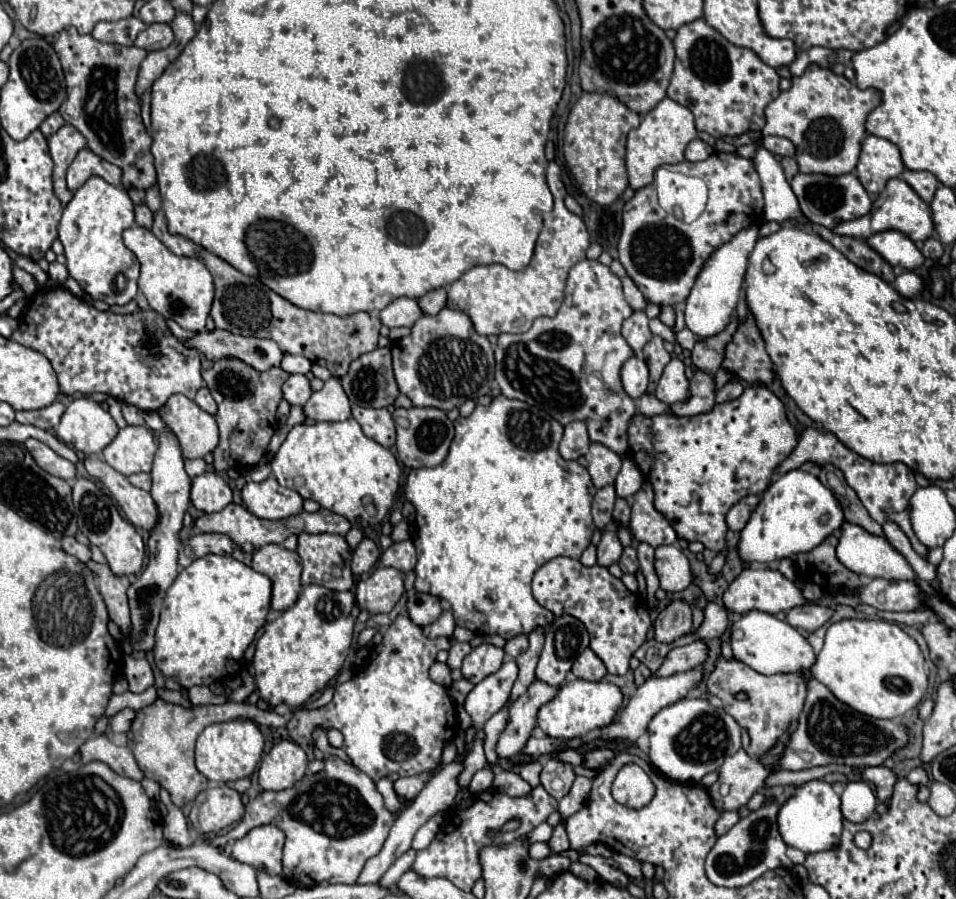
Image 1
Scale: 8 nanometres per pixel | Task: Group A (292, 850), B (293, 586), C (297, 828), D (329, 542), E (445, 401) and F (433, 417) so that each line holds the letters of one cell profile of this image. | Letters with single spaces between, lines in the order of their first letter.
A C
B
D
E
F

